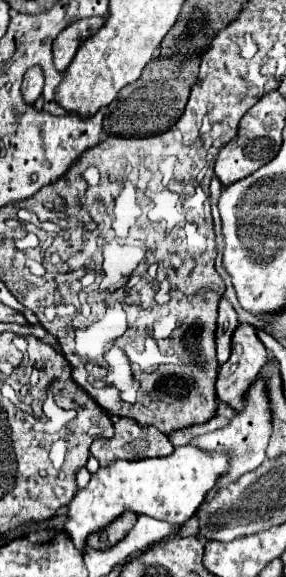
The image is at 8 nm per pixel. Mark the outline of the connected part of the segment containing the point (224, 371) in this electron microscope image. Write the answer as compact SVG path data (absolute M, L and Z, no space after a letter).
M244 324L238 326L234 336L232 336L232 356L218 370L218 380L216 380L216 394L218 394L218 398L222 402L226 402L232 410L242 412L244 404L246 404L246 392L262 376L262 368L266 364L268 364L266 348L260 342L260 338L256 336L256 330L252 326L244 326Z

